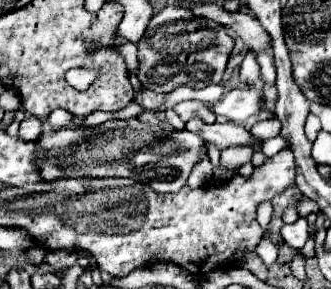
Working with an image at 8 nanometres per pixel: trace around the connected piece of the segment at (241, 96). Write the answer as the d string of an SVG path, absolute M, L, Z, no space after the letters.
M245 86L231 90L219 102L215 102L211 110L217 116L225 116L227 120L243 124L249 116L259 112L259 92L263 92L261 86Z

